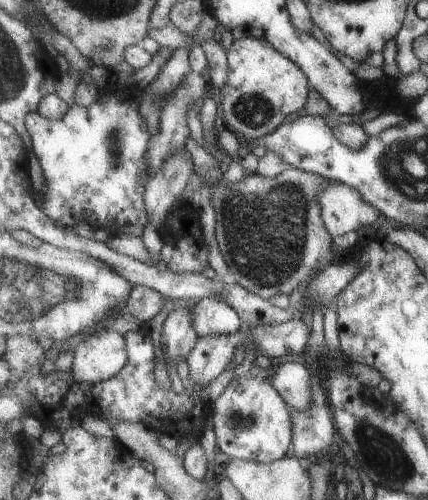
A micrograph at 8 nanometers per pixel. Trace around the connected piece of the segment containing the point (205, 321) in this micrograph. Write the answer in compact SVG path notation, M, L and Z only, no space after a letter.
M202 298L193 308L199 337L208 334L236 334L242 326L238 310L220 298Z

